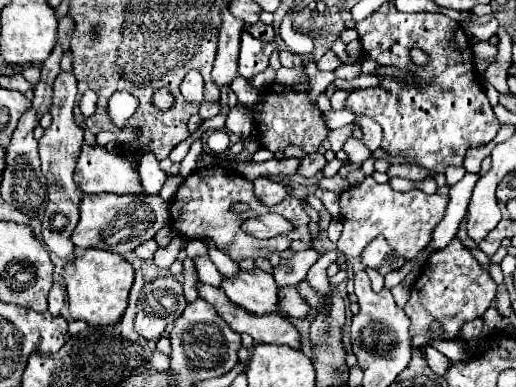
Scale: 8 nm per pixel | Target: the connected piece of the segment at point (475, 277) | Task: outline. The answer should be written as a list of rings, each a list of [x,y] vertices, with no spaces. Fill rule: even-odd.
[[[453,237],[447,247],[431,253],[425,269],[421,269],[419,277],[411,285],[411,299],[405,305],[405,313],[411,321],[410,336],[427,335],[429,323],[441,321],[445,339],[457,339],[459,329],[465,321],[481,317],[489,309],[491,301],[495,299],[495,289],[497,285],[491,275],[479,265],[463,241]]]

